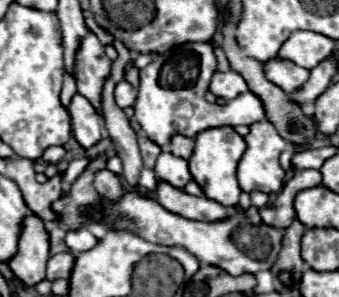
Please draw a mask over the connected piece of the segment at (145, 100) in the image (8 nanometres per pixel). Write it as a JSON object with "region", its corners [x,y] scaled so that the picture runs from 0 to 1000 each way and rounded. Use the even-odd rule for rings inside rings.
{"region":[[[546,141],[504,162],[487,182],[469,182],[440,222],[416,236],[416,283],[398,343],[398,404],[434,444],[434,458],[487,492],[510,451],[540,451],[575,465],[593,438],[628,424],[705,424],[788,404],[782,357],[764,323],[723,310],[676,340],[670,357],[617,350],[605,310],[617,296],[622,256],[640,236],[640,202],[628,155],[617,141]],[[558,236],[558,256],[552,256]]]}

